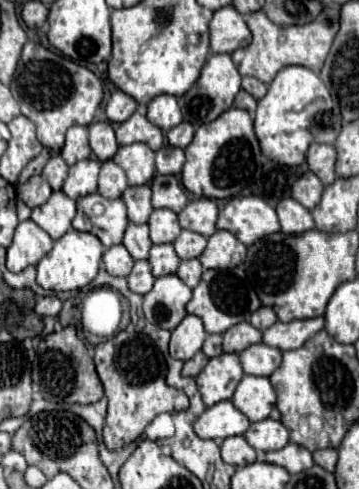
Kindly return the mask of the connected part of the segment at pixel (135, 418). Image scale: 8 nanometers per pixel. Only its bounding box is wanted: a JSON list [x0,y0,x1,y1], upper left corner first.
[95,331,189,449]

